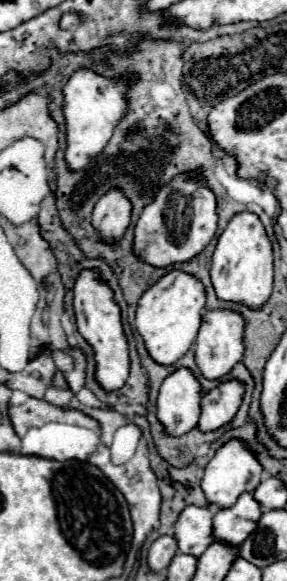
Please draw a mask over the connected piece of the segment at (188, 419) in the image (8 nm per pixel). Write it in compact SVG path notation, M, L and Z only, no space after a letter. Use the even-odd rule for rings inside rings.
M188 367L168 375L158 395L158 419L170 435L184 435L198 425L202 411L202 385Z

